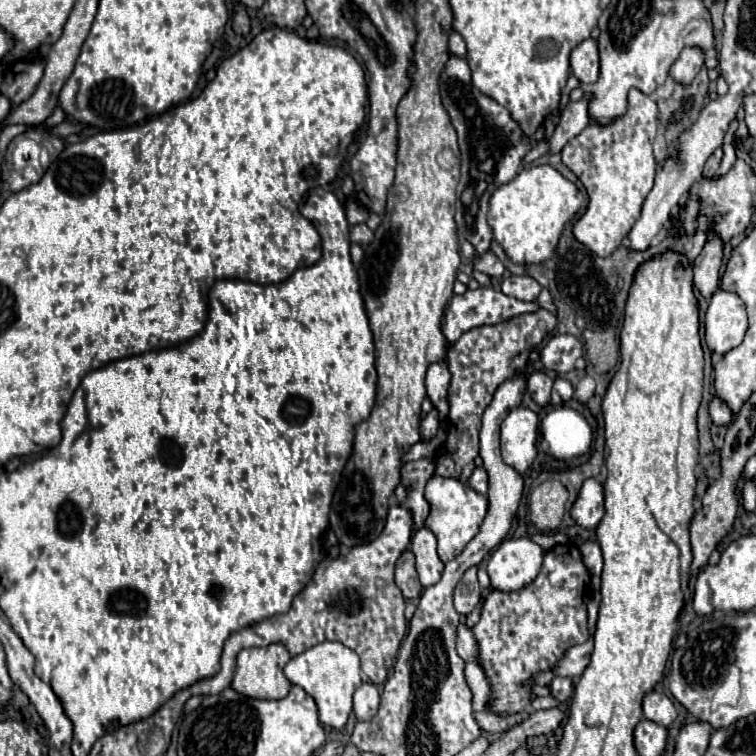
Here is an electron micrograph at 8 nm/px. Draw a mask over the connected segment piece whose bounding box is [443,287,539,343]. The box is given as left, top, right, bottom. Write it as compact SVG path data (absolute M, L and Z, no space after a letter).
M479 287L479 289L467 289L463 295L453 295L447 309L445 309L445 323L443 323L443 335L449 343L455 343L465 331L479 327L479 325L495 325L501 321L507 321L511 317L537 311L537 303L525 303L515 297L507 297L499 289L493 287Z

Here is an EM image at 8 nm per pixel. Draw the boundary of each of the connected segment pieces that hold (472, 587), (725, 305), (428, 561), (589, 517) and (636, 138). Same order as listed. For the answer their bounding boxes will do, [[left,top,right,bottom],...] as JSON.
[[455,567,481,615],[705,289,747,355],[411,527,443,587],[571,479,605,529],[561,89,659,257]]

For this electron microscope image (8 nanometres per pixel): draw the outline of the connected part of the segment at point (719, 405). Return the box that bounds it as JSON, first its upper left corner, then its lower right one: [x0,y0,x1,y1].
[709,397,731,425]

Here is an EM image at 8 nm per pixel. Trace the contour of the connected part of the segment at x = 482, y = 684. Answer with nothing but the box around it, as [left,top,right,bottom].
[465,663,491,711]

